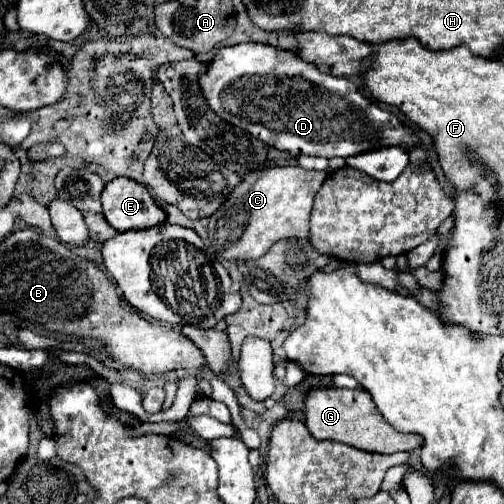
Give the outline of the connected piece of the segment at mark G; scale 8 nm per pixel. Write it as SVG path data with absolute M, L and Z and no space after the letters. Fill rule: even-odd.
M325 387L309 393L305 401L305 425L315 439L331 439L345 445L351 445L361 451L371 453L395 453L395 451L413 451L421 447L421 437L415 433L395 431L385 417L377 411L371 395L363 389L337 389Z

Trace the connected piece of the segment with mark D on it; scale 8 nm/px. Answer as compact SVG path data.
M239 43L215 51L215 59L207 63L207 71L197 77L201 95L207 99L209 109L233 127L243 129L255 139L263 139L269 147L287 151L291 155L319 155L319 157L351 157L361 151L371 151L389 145L407 147L417 143L417 137L405 129L399 119L381 111L361 89L345 77L321 73L315 65L301 61L293 51L275 49L263 43Z

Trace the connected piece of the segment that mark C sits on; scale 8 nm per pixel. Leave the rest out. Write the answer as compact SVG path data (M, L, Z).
M277 165L251 171L233 187L225 203L209 217L209 241L225 259L257 259L279 239L309 237L309 213L325 171L305 171L299 165Z

